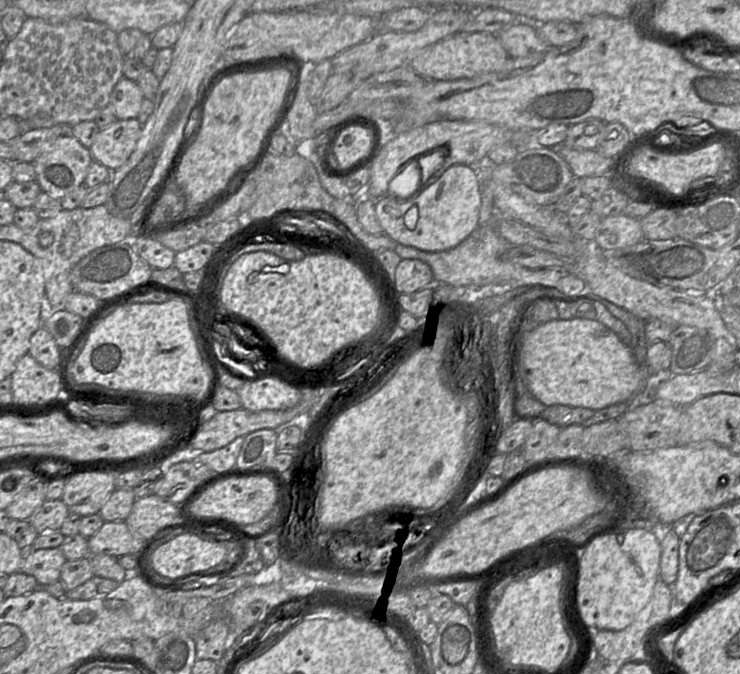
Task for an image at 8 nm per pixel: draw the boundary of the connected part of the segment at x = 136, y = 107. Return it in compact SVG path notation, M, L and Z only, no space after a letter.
M122 77L113 89L109 106L118 120L137 119L143 100L137 82Z

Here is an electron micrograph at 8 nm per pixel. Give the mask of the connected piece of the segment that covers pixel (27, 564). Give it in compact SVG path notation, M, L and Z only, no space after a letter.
M58 548L27 550L20 572L33 576L40 587L46 587L60 579L60 573L67 559Z

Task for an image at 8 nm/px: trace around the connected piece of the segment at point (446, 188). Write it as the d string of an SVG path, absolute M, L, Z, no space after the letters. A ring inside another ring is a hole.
M463 164L450 166L434 183L419 190L411 198L399 199L387 194L375 200L375 213L384 234L398 244L430 252L451 249L472 234L479 226L480 207L481 173L479 173L479 167Z

